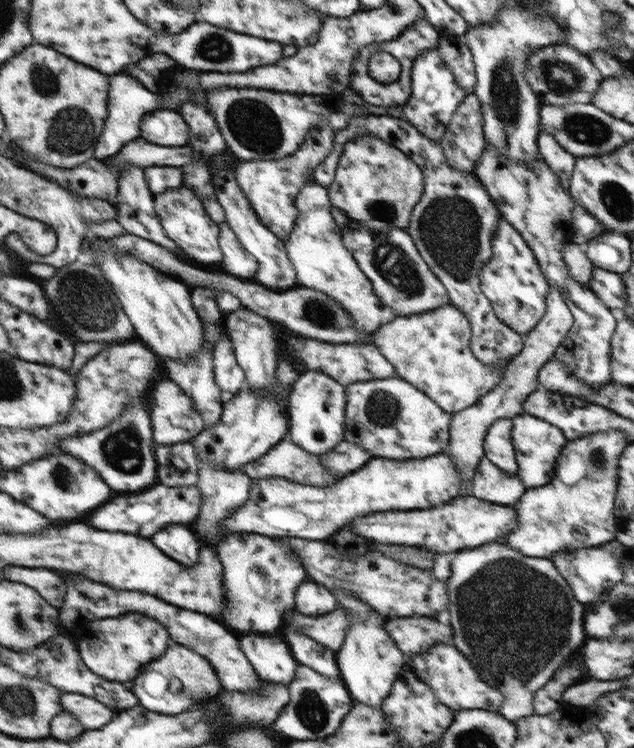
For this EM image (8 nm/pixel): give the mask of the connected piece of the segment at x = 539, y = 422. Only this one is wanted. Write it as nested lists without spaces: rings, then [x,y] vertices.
[[[522,413],[516,417],[516,450],[515,455],[520,456],[519,476],[527,488],[538,488],[551,482],[555,476],[558,458],[563,448],[568,443],[567,437],[563,435],[563,429],[552,423],[542,420],[540,417],[532,416],[530,413]]]

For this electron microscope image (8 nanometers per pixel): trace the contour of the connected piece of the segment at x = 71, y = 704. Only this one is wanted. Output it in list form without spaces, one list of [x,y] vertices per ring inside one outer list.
[[[66,693],[63,696],[63,707],[84,722],[87,731],[105,728],[115,720],[118,713],[96,697],[76,693]]]

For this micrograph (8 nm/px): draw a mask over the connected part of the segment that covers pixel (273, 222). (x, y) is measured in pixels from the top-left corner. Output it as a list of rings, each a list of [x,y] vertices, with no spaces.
[[[326,122],[312,127],[308,131],[306,142],[299,150],[276,160],[237,160],[234,166],[235,175],[244,194],[248,197],[257,216],[282,241],[288,240],[293,229],[298,211],[295,202],[307,176],[330,154],[333,147],[335,130]]]

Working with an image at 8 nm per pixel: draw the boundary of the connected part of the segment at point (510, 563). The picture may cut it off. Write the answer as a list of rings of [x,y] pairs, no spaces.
[[[500,541],[453,553],[451,575],[445,583],[449,596],[447,610],[450,613],[450,624],[454,628],[453,644],[465,657],[468,656],[468,660],[472,660],[472,664],[476,664],[476,668],[480,668],[484,681],[503,693],[504,700],[497,711],[504,718],[518,722],[532,716],[534,692],[551,682],[554,672],[558,671],[576,648],[584,644],[586,638],[586,624],[582,622],[582,618],[585,618],[584,606],[576,598],[571,585],[551,559],[525,555]]]

